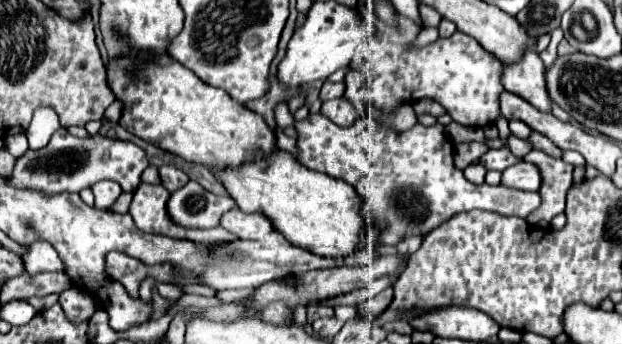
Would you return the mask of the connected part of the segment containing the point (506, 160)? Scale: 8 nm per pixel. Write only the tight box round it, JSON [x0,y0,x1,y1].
[480,148,518,170]

